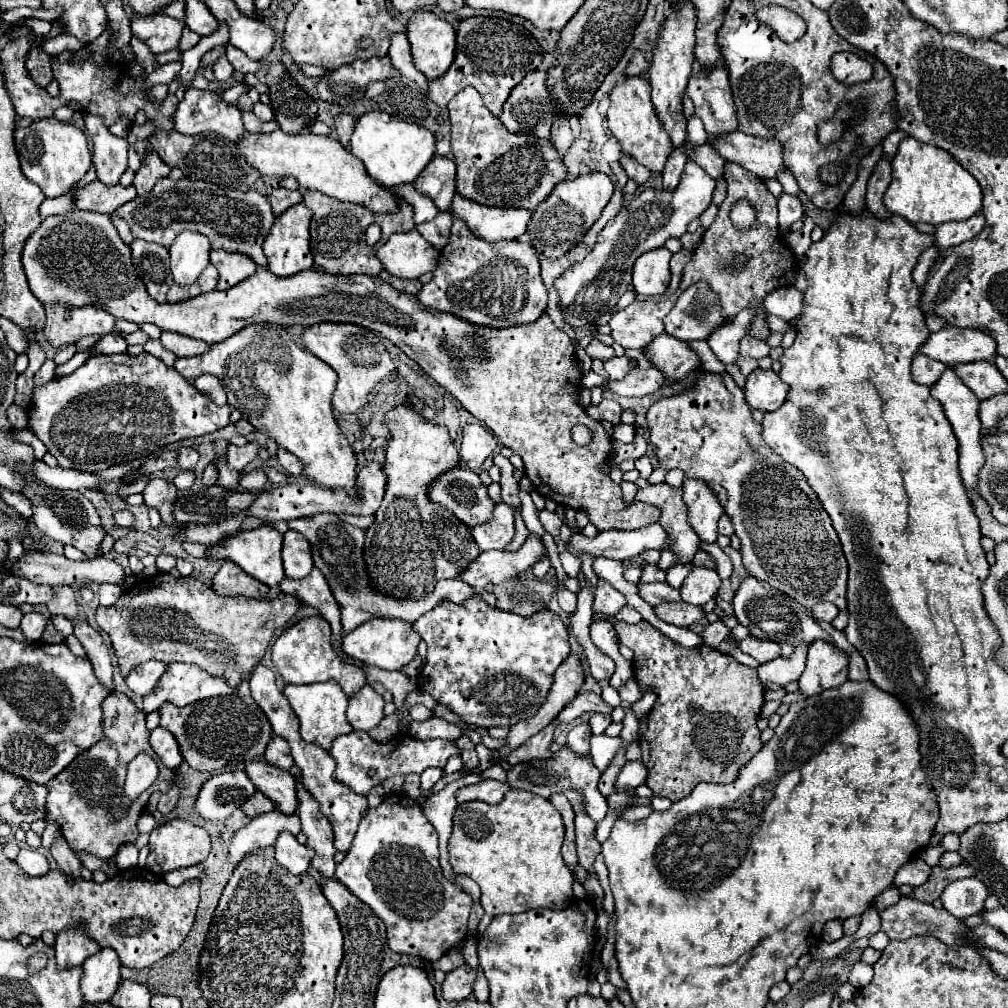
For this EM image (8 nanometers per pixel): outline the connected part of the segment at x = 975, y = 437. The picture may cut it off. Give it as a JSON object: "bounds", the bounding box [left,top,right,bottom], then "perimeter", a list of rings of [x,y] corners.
{"bounds":[930,366,984,490],"perimeter":[[[952,366],[946,368],[946,372],[942,374],[942,378],[930,388],[930,394],[932,398],[936,398],[952,428],[954,428],[954,434],[958,438],[958,452],[960,452],[960,476],[964,480],[964,484],[972,490],[976,490],[978,486],[978,470],[982,468],[984,464],[984,454],[982,454],[982,446],[980,446],[980,438],[982,438],[982,424],[980,424],[980,418],[978,418],[978,406],[980,406],[980,400],[974,396],[974,392],[970,392],[970,388],[966,388],[962,384],[962,380],[958,380],[958,376],[952,372]]]}

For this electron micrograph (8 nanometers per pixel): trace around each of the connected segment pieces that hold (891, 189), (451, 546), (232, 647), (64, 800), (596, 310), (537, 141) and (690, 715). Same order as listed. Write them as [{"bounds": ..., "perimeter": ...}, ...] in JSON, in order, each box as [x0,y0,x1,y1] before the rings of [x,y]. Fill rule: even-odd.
[{"bounds":[884,136,982,226],"perimeter":[[[908,136],[902,140],[894,156],[892,182],[884,194],[884,204],[888,212],[900,214],[912,224],[928,222],[936,226],[952,220],[966,220],[978,214],[982,210],[982,190],[976,178],[964,170],[954,156]]]},{"bounds":[364,402,480,598],"perimeter":[[[408,402],[398,404],[394,410],[386,412],[382,424],[390,430],[390,440],[386,448],[386,496],[378,512],[374,514],[374,524],[366,530],[366,548],[364,558],[370,576],[374,578],[374,584],[384,590],[386,594],[392,594],[396,598],[422,598],[432,590],[432,568],[434,568],[434,580],[442,578],[458,578],[464,568],[468,568],[470,562],[476,560],[480,554],[478,546],[474,544],[472,532],[466,524],[462,524],[454,514],[444,510],[438,504],[432,504],[426,496],[428,486],[448,468],[458,466],[458,450],[452,444],[446,426],[434,424],[420,416]]]},{"bounds":[96,572,302,686],"perimeter":[[[158,572],[150,578],[138,580],[134,586],[122,592],[118,598],[118,604],[112,604],[108,608],[98,606],[96,610],[96,622],[102,630],[108,632],[122,676],[128,676],[128,672],[146,662],[146,660],[160,660],[160,662],[188,662],[204,672],[210,672],[214,678],[226,680],[230,686],[238,686],[240,682],[248,680],[252,676],[252,670],[258,666],[262,660],[270,638],[274,630],[282,628],[290,616],[296,614],[296,610],[302,606],[296,598],[288,594],[280,594],[274,600],[262,598],[262,600],[246,600],[244,596],[236,598],[226,598],[214,594],[214,590],[204,584],[198,578],[184,578],[184,576],[172,576],[168,572]]]},{"bounds":[46,692,174,858],"perimeter":[[[110,692],[102,704],[104,708],[104,738],[94,744],[90,750],[82,752],[66,770],[62,770],[54,780],[46,784],[48,788],[48,820],[54,820],[60,826],[60,834],[70,844],[70,848],[78,852],[88,852],[98,858],[112,858],[122,844],[134,844],[138,838],[136,822],[144,812],[148,796],[154,791],[166,791],[170,788],[174,772],[166,768],[157,754],[148,744],[150,730],[146,728],[146,714],[136,708],[136,704],[124,692]],[[140,752],[146,752],[153,757],[159,768],[159,775],[154,784],[142,792],[130,806],[126,818],[122,820],[108,820],[106,810],[120,800],[124,780],[126,780],[126,766],[134,760]]]},{"bounds":[554,162,716,328],"perimeter":[[[688,162],[682,180],[674,192],[646,188],[634,200],[630,200],[616,214],[616,218],[602,228],[602,232],[598,234],[598,242],[586,254],[586,258],[570,266],[570,270],[566,270],[554,282],[558,290],[558,304],[566,324],[574,328],[588,326],[596,322],[602,312],[610,312],[618,304],[620,296],[628,290],[630,272],[636,258],[648,250],[664,246],[668,238],[680,238],[686,232],[686,226],[710,206],[714,188],[716,180],[708,176],[704,168],[700,168],[694,162]],[[624,262],[626,262],[626,274],[624,274]]]},{"bounds":[448,86,566,210],"perimeter":[[[472,86],[450,100],[448,114],[452,126],[452,152],[458,168],[456,190],[460,196],[484,206],[536,210],[536,206],[550,196],[554,186],[566,178],[566,166],[548,140],[508,132],[506,126],[488,112]]]},{"bounds":[614,620,764,802],"perimeter":[[[642,620],[640,624],[618,622],[614,630],[618,642],[622,646],[628,646],[636,656],[634,674],[638,678],[640,690],[652,688],[658,694],[658,700],[648,714],[648,730],[646,730],[646,740],[650,744],[650,760],[646,764],[648,788],[656,796],[664,796],[676,802],[680,798],[686,798],[692,792],[692,788],[700,782],[714,782],[714,784],[734,782],[738,778],[740,768],[744,768],[762,748],[756,720],[764,704],[764,686],[758,680],[756,668],[742,666],[728,654],[720,654],[718,650],[706,644],[700,644],[696,648],[682,648],[676,642],[672,642],[668,636],[664,636],[660,630],[652,628],[646,620]]]}]

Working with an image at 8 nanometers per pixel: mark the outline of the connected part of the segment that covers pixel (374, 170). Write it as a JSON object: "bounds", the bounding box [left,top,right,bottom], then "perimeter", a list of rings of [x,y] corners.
{"bounds":[350,112,436,188],"perimeter":[[[368,112],[358,118],[356,130],[350,138],[350,152],[364,162],[372,180],[390,188],[414,182],[418,178],[436,154],[436,138],[424,126],[392,118],[386,112]]]}

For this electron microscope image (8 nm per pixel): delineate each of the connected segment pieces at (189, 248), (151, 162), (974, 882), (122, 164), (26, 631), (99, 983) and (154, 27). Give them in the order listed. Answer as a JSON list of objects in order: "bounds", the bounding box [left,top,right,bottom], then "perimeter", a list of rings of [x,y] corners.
[{"bounds":[170,232,210,284],"perimeter":[[[180,232],[170,246],[170,270],[176,284],[194,284],[210,264],[210,240],[198,232]]]},{"bounds":[134,152,170,194],"perimeter":[[[156,152],[146,154],[146,166],[140,166],[136,178],[134,178],[134,188],[138,194],[146,194],[150,192],[150,188],[154,188],[154,184],[160,178],[166,178],[170,174],[170,168],[158,158]]]},{"bounds":[942,878,988,918],"perimeter":[[[962,878],[950,882],[942,890],[942,906],[956,918],[966,918],[984,910],[988,888],[978,878]]]},{"bounds":[84,116,128,186],"perimeter":[[[84,116],[84,120],[94,140],[92,162],[96,166],[98,180],[108,186],[114,186],[128,168],[128,142],[126,138],[110,134],[110,130],[102,124],[102,118]]]},{"bounds":[20,612,47,642],"perimeter":[[[32,612],[32,614],[24,614],[22,624],[20,624],[20,630],[22,630],[22,634],[24,634],[28,640],[38,642],[38,640],[41,639],[46,626],[47,620],[41,614]]]},{"bounds":[80,948,120,1004],"perimeter":[[[104,948],[104,950],[98,950],[94,956],[90,956],[84,964],[82,964],[82,980],[80,980],[80,990],[82,990],[82,996],[84,996],[84,1002],[86,1004],[102,1004],[102,1002],[108,1002],[112,998],[112,994],[116,992],[118,984],[120,984],[120,960],[116,956],[114,950],[110,948]]]},{"bounds":[132,12,184,54],"perimeter":[[[160,12],[158,16],[144,16],[132,22],[134,36],[138,36],[154,54],[176,50],[182,30],[184,30],[182,20],[174,20]]]}]

